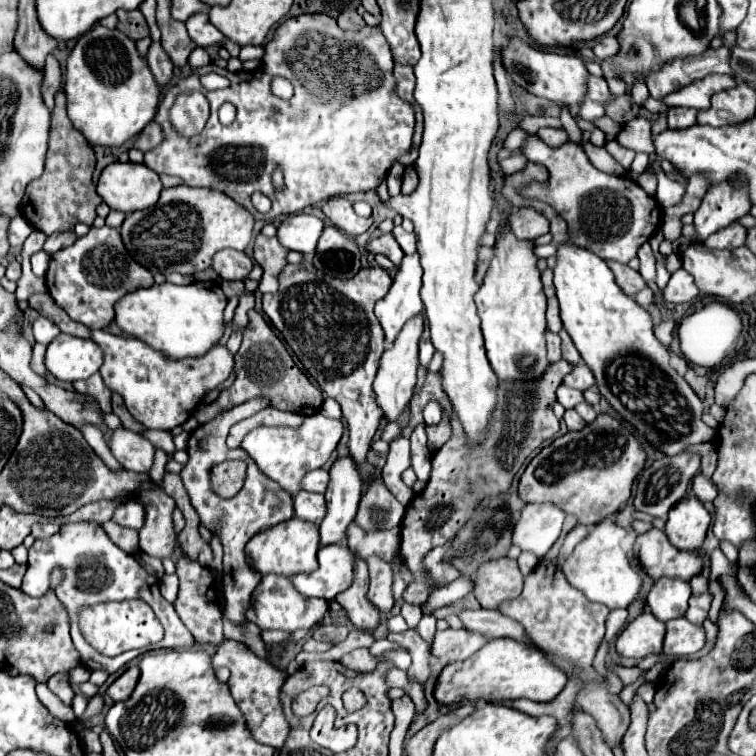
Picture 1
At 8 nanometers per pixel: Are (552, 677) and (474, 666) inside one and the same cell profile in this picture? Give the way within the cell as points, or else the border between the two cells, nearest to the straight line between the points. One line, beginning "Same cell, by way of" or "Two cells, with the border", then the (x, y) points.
Same cell, by way of (513, 675)

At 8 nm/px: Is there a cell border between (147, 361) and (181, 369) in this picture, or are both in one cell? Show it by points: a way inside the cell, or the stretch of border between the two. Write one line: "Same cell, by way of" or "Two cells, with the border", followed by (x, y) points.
Same cell, by way of (164, 368)

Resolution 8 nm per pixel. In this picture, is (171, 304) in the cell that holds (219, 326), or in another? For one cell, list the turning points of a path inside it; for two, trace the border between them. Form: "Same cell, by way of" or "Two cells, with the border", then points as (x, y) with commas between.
Same cell, by way of (195, 319)

